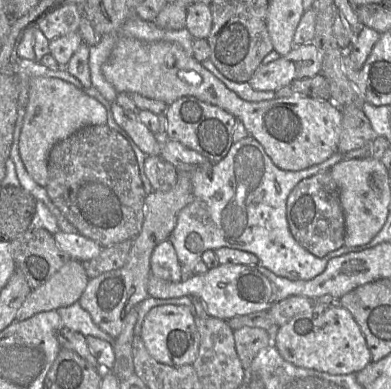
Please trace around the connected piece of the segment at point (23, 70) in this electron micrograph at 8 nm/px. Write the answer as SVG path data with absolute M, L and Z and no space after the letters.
M20 58L17 62L17 81L19 83L19 106L27 107L30 81L34 77L51 77L64 80L78 89L84 89L82 83L66 69L52 70L35 60Z

